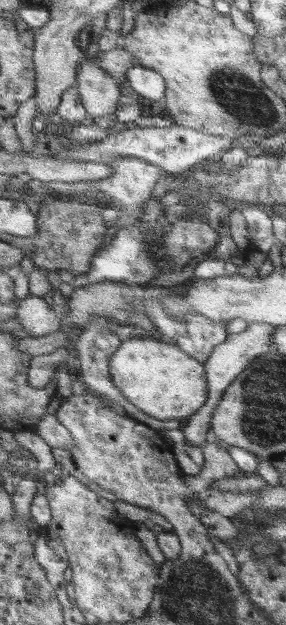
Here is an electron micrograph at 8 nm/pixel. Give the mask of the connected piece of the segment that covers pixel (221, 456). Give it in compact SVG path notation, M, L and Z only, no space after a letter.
M206 442L202 447L204 455L203 467L198 475L184 475L185 486L199 494L207 490L221 478L232 478L241 475L240 468L235 464L229 452L222 445Z

